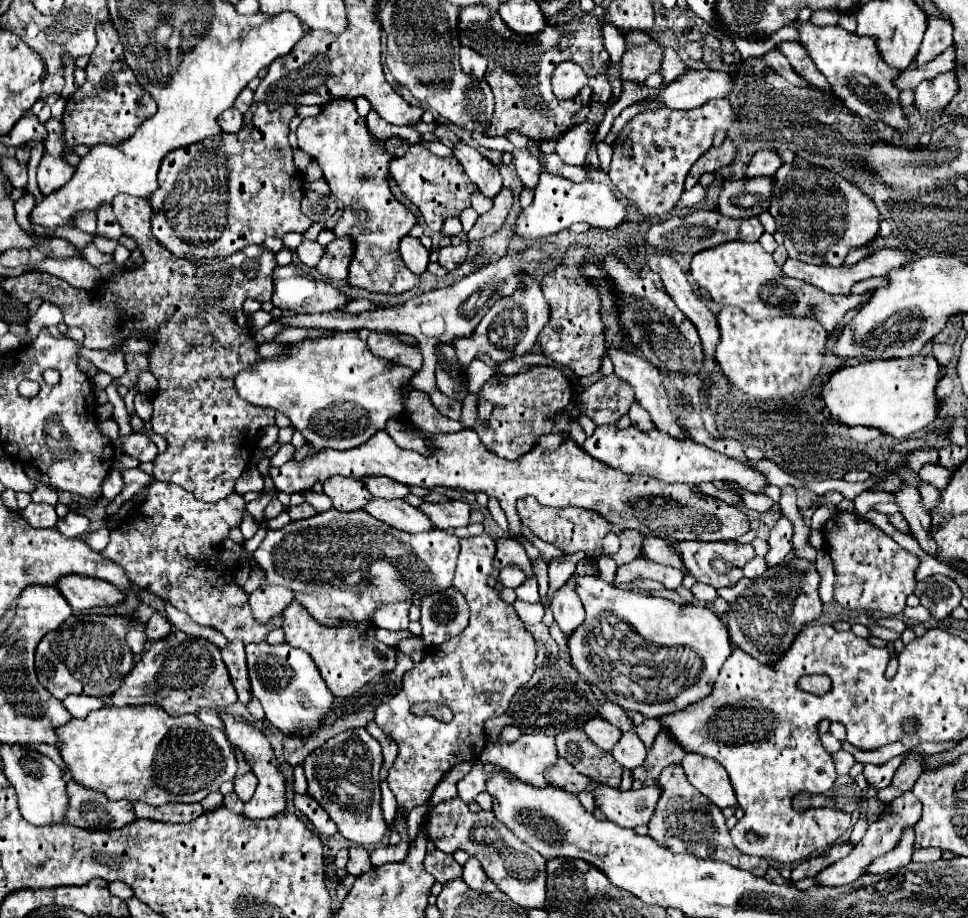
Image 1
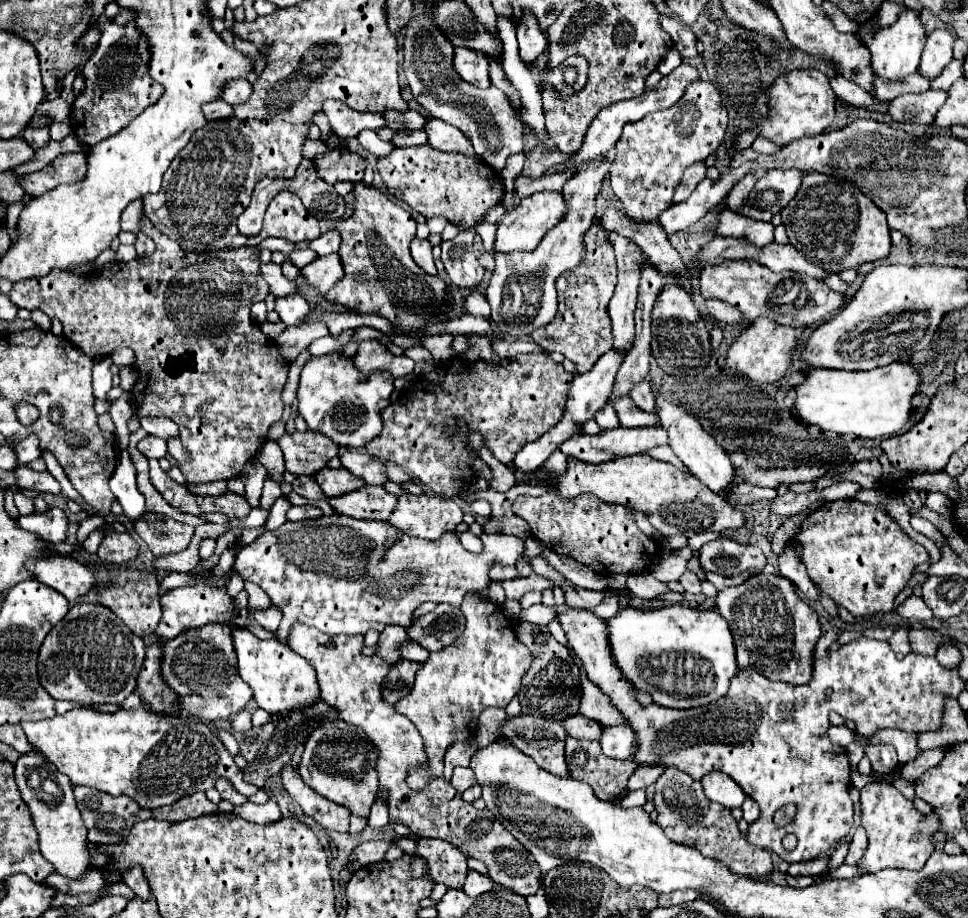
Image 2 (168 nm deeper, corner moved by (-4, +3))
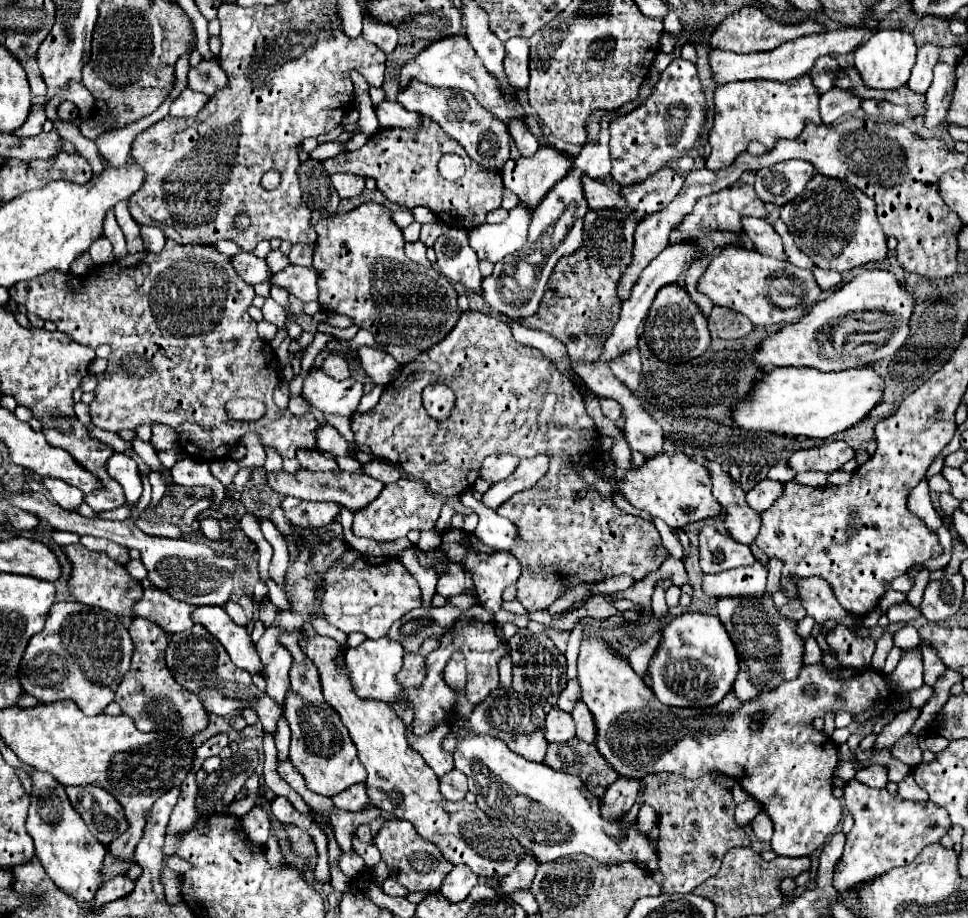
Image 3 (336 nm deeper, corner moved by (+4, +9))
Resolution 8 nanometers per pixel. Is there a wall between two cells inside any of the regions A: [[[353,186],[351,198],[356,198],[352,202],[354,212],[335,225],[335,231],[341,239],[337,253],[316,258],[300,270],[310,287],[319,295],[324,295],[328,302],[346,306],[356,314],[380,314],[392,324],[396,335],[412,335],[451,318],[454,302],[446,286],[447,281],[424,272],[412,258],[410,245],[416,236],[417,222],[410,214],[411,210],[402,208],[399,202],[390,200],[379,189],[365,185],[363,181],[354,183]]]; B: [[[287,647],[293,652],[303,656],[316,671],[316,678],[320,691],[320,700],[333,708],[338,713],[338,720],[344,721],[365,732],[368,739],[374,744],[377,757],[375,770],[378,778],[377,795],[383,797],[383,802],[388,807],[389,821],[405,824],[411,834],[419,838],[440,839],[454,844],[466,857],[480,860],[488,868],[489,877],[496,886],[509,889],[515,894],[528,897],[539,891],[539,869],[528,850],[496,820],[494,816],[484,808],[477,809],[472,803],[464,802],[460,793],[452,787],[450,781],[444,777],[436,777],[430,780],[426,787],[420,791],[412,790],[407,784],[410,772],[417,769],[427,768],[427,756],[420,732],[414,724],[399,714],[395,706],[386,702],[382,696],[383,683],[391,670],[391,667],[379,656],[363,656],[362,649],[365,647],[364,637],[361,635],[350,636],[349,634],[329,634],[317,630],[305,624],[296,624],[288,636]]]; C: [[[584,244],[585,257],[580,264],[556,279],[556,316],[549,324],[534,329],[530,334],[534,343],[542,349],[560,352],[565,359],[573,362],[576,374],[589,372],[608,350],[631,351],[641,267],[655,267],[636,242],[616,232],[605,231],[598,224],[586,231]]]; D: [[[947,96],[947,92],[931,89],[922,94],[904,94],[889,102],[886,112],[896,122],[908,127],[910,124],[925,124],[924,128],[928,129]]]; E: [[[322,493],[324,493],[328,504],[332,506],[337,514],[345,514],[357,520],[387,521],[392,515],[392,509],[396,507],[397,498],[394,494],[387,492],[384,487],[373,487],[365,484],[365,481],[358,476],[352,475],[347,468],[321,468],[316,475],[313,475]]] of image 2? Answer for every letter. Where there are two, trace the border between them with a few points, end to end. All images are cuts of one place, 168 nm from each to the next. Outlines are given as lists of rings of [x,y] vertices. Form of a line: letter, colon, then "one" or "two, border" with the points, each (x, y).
A: two, border (337, 252), (343, 274), (324, 295)
B: one
C: two, border (608, 231), (616, 265), (616, 282), (608, 302), (613, 348)
D: one
E: two, border (365, 485), (348, 491), (345, 494), (334, 497), (328, 496), (326, 498)

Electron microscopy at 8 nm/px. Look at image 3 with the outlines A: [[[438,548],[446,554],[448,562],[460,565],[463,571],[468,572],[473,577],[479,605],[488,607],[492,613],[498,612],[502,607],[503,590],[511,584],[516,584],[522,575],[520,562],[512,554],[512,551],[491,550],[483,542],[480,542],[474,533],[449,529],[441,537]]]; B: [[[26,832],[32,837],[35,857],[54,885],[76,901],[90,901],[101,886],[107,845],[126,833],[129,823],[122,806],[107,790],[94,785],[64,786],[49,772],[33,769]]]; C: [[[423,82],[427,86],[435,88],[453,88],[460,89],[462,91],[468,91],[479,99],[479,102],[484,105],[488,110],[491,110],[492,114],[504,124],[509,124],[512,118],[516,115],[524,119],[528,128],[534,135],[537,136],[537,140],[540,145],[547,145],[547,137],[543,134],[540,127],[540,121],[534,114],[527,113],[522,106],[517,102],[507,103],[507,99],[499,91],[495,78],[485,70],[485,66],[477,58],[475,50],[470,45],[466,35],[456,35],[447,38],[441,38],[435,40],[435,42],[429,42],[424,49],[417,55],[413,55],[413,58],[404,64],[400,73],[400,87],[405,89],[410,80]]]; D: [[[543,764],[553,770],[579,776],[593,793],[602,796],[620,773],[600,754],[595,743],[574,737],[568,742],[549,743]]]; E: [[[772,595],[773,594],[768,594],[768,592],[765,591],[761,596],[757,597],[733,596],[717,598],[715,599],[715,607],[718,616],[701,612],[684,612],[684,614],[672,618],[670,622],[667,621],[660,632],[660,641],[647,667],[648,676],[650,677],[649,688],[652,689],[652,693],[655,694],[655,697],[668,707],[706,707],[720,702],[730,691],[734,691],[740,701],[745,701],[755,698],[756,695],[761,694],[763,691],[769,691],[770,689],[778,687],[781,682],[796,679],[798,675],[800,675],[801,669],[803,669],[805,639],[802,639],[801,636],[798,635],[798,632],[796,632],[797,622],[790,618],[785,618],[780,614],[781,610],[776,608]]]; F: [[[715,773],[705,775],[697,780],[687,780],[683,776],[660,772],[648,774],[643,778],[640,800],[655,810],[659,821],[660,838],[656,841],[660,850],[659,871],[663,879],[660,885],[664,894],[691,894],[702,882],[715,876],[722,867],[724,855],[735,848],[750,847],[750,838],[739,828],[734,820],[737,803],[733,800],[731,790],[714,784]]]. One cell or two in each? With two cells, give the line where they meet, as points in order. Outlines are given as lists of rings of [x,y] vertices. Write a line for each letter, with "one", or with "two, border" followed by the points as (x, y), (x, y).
A: one
B: two, border (65, 787), (65, 792), (73, 809), (81, 817), (87, 829), (106, 847)
C: one
D: one
E: two, border (717, 616), (729, 640), (735, 647), (737, 656), (738, 668), (732, 685), (733, 690)
F: one

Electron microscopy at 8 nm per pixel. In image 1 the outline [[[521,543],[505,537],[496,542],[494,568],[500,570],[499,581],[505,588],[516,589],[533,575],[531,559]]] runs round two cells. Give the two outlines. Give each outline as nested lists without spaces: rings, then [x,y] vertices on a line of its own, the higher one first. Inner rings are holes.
[[[505,537],[496,542],[495,559],[493,559],[494,568],[502,570],[506,566],[518,566],[525,572],[525,575],[533,575],[531,568],[531,559],[524,550],[521,543]]]
[[[506,566],[500,570],[499,581],[505,588],[516,589],[526,581],[527,575],[518,566]]]

